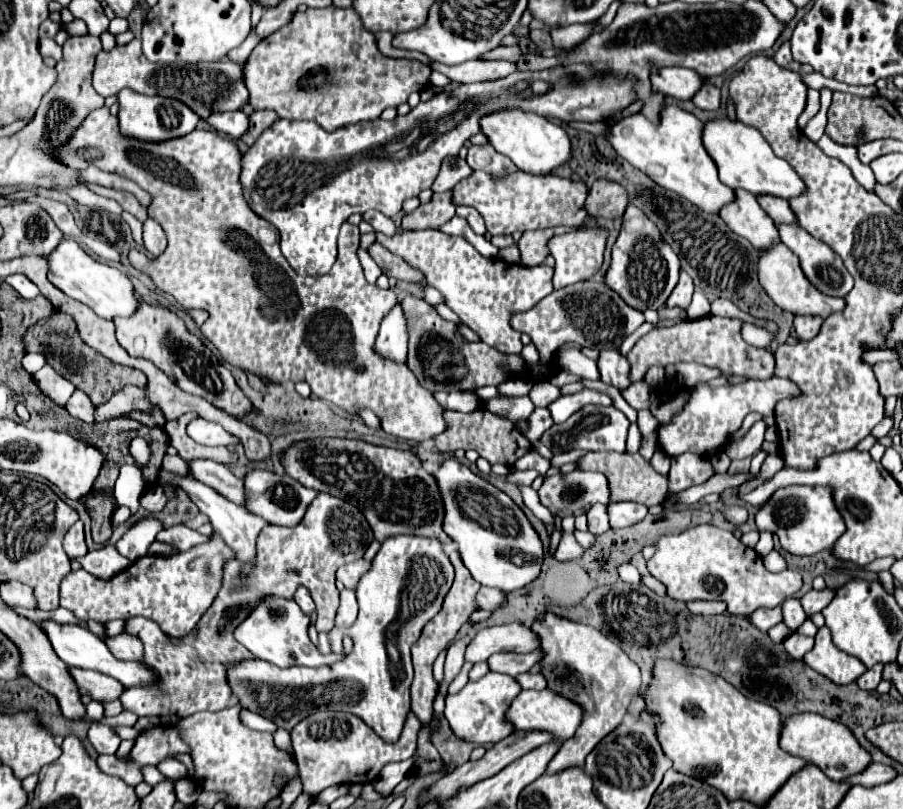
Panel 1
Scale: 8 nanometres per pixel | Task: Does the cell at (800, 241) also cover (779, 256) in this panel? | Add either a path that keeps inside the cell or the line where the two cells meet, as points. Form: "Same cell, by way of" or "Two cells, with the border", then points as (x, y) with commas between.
Two cells, with the border (780, 242), (783, 242), (786, 248), (789, 248), (798, 257), (805, 277), (821, 293), (845, 298)

